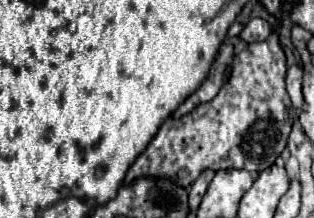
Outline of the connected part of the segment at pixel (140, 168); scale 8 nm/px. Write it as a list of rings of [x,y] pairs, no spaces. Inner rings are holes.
[[[273,33],[269,35],[263,43],[253,43],[247,45],[245,51],[241,51],[231,65],[231,77],[227,83],[221,87],[215,99],[209,103],[203,103],[195,107],[191,113],[187,113],[181,119],[169,117],[159,133],[153,137],[153,141],[147,145],[147,149],[135,159],[131,165],[125,185],[131,183],[137,177],[151,175],[151,177],[171,177],[177,185],[189,187],[201,171],[205,169],[247,169],[249,173],[257,175],[259,171],[271,167],[275,159],[281,155],[281,151],[287,145],[287,135],[291,133],[293,125],[293,107],[291,99],[285,91],[285,73],[287,73],[287,63],[285,63],[285,53],[279,45],[279,37]]]

